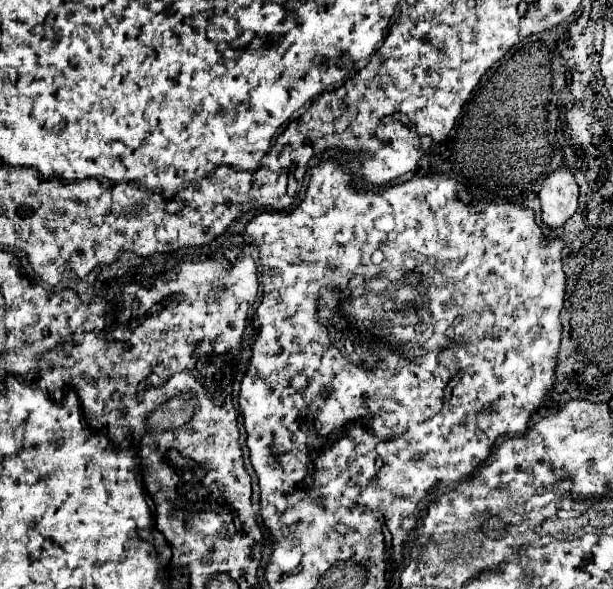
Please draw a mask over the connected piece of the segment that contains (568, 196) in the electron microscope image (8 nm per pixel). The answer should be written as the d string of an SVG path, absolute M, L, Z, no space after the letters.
M562 167L548 175L540 189L542 203L542 221L548 229L564 227L564 223L578 209L578 185L572 173Z

